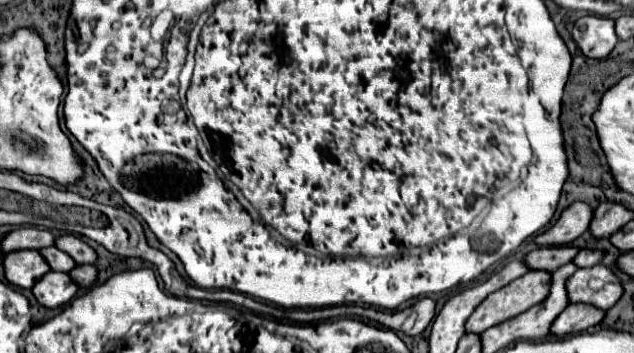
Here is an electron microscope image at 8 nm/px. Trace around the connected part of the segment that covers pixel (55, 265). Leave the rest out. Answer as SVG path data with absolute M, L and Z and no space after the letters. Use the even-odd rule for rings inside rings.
M44 247L44 251L40 251L40 253L44 255L44 259L48 261L48 265L50 265L52 271L70 273L76 267L76 261L68 253L58 251L58 247Z

